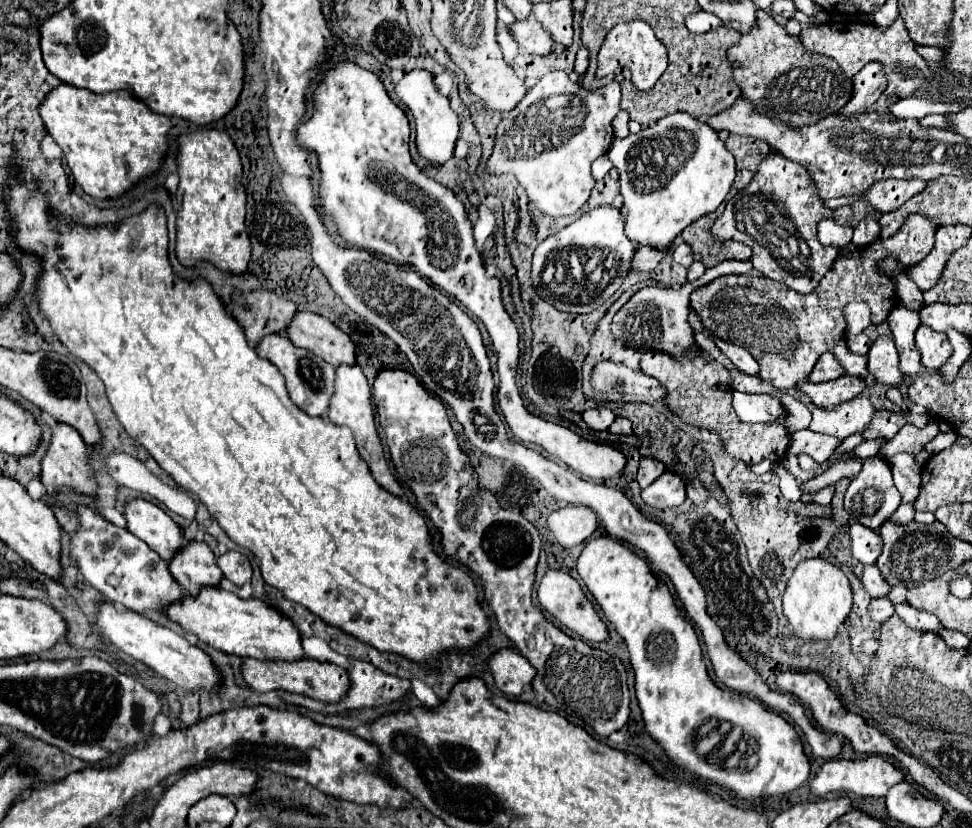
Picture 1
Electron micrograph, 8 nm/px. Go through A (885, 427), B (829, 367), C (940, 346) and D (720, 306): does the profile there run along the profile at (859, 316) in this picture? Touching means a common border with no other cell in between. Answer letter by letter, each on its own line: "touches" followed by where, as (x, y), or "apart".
A: apart
B: apart
C: apart
D: touches (852, 302)

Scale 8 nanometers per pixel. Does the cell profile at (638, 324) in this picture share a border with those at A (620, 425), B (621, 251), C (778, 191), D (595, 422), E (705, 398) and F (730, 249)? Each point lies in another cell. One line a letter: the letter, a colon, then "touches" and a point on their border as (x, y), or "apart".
A: apart
B: apart
C: touches (752, 266)
D: apart
E: touches (670, 354)
F: touches (727, 260)

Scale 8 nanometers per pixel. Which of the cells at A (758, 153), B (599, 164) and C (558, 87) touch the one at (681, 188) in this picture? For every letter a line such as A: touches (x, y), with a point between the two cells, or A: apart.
A: touches (735, 163)
B: touches (609, 159)
C: touches (610, 145)

